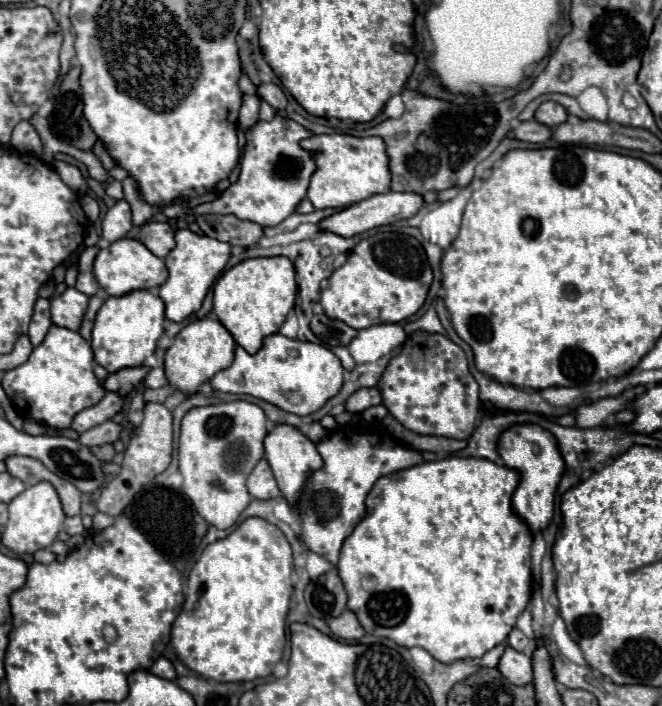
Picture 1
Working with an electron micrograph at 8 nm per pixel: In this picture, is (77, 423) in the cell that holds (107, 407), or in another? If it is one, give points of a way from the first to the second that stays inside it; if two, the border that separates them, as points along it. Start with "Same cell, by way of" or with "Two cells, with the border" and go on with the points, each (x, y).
Same cell, by way of (90, 413)

